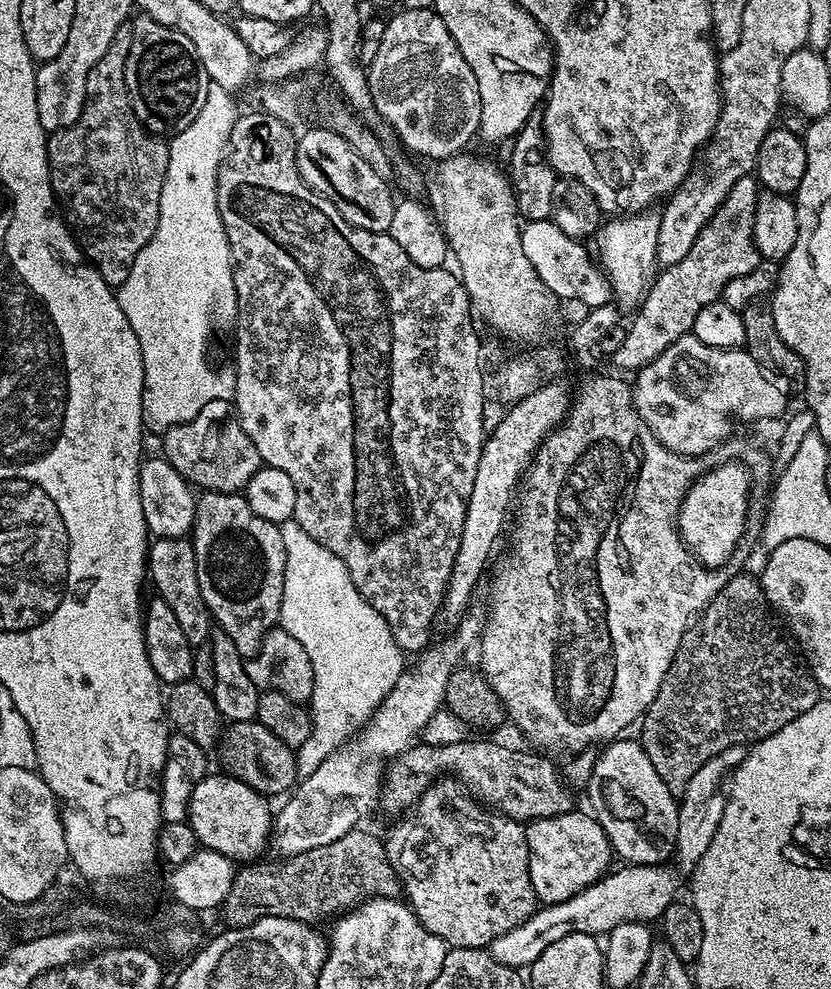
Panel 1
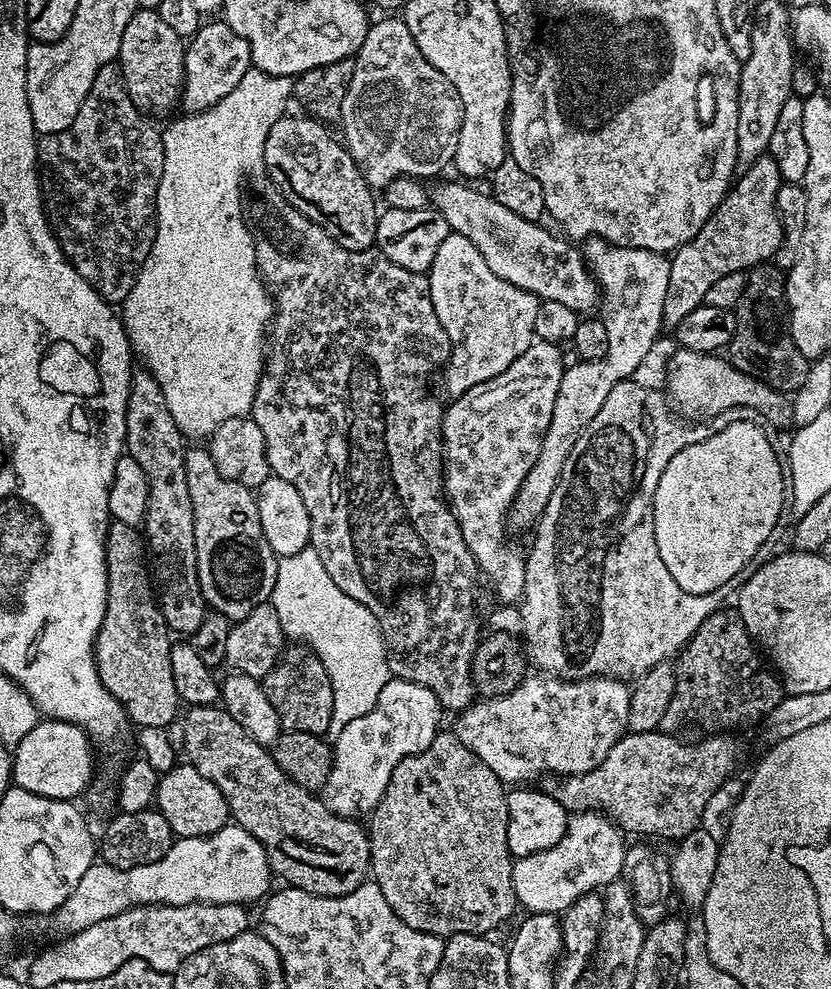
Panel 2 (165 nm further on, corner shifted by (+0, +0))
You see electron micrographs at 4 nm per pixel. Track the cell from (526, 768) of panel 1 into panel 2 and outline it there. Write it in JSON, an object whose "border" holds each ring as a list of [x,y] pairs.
{"border":[[[663,730],[646,733],[629,731],[606,754],[604,761],[582,776],[566,776],[555,781],[550,795],[570,814],[601,812],[611,818],[625,833],[641,832],[641,837],[665,836],[679,842],[701,827],[700,819],[712,795],[727,782],[740,760],[740,744],[732,734],[712,734],[699,744],[683,744],[675,735]]]}

